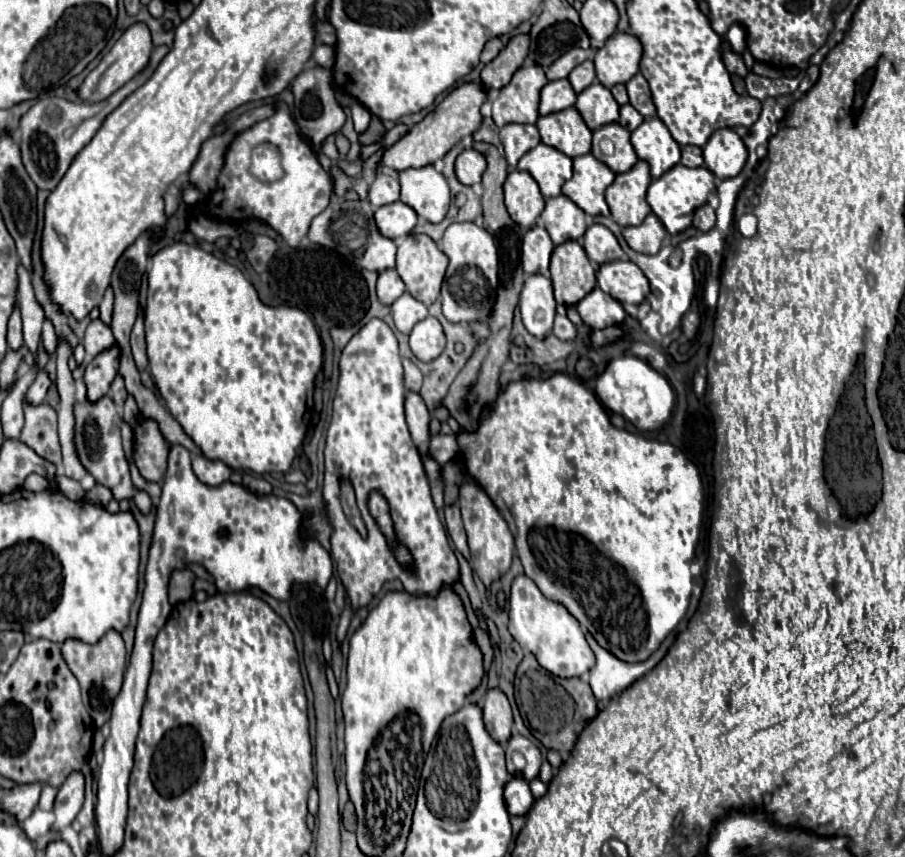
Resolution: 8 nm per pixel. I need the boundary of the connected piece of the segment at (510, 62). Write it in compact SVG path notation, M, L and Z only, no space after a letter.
M529 34L513 36L509 44L497 54L497 58L481 70L483 86L487 90L503 88L513 78L513 74L521 68L523 60L529 56L529 44L531 44Z

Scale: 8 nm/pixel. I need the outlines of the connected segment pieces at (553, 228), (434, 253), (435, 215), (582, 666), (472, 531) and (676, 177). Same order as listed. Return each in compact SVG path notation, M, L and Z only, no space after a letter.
M563 194L545 200L545 210L541 212L539 222L549 232L553 244L581 240L581 236L587 230L585 212Z
M409 234L407 238L403 238L399 242L397 272L407 286L407 292L413 298L417 298L419 302L423 302L425 306L431 306L439 298L441 284L443 284L445 270L447 270L447 262L449 262L447 256L437 248L437 244L427 234Z
M431 164L399 172L401 200L429 222L441 222L449 208L449 184Z
M525 574L517 576L511 584L509 632L513 634L515 642L519 642L519 646L523 646L535 654L537 662L545 670L549 670L551 674L557 674L559 678L583 676L585 672L589 672L595 666L595 654L589 648L577 618L563 604L545 598L539 592L537 584L531 578L527 578Z
M473 482L461 484L461 488L459 488L459 506L461 506L461 516L463 516L469 548L471 548L473 570L483 580L483 584L489 586L493 580L503 576L511 566L513 552L515 552L513 536L507 528L507 522L503 520L503 516L495 508L495 504L489 500L489 496L477 484L473 484Z
M683 164L673 166L671 170L667 170L661 178L655 178L647 190L647 202L653 210L653 214L663 222L663 226L667 228L669 234L679 234L685 228L691 226L693 220L693 212L701 206L707 204L709 194L715 192L715 174L705 168L687 168Z

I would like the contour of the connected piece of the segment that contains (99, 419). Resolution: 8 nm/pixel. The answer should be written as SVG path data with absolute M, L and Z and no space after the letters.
M103 396L97 402L83 402L83 404L75 404L75 444L79 450L79 458L83 462L83 466L87 468L89 474L93 474L97 478L97 482L105 484L107 488L111 488L113 496L117 500L121 498L135 498L137 506L143 512L149 512L151 508L151 498L145 492L137 492L131 484L129 478L129 462L125 458L123 446L121 446L121 416L115 410L115 404L109 396Z

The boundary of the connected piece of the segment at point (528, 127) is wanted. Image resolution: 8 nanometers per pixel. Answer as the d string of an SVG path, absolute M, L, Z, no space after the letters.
M505 124L499 136L505 148L505 158L511 166L517 166L519 158L541 142L541 136L535 124Z

